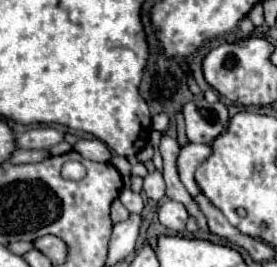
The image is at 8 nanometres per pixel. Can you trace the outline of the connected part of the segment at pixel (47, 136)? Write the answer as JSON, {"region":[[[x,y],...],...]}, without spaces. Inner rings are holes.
{"region":[[[40,126],[40,128],[32,128],[32,130],[26,130],[24,134],[20,134],[16,138],[16,144],[20,148],[28,148],[28,150],[42,150],[42,148],[48,150],[62,140],[64,140],[64,134],[60,130],[50,128],[50,126]]]}

